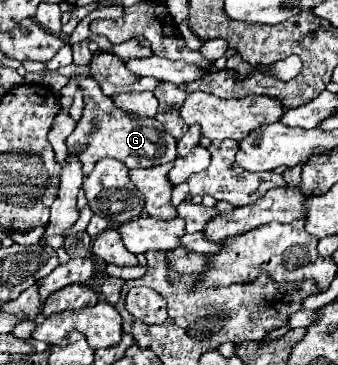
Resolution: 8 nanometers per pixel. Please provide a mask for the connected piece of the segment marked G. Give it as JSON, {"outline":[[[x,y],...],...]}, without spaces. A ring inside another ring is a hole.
{"outline":[[[75,76],[73,80],[79,80],[79,88],[83,88],[85,107],[81,119],[77,122],[77,128],[67,138],[67,146],[71,148],[71,144],[87,144],[87,152],[79,154],[79,160],[83,160],[85,174],[89,174],[101,158],[117,158],[125,162],[127,168],[151,168],[155,164],[173,162],[177,158],[177,140],[165,132],[161,122],[157,122],[155,118],[129,116],[125,110],[117,108],[111,98],[103,96],[99,84],[95,84],[91,76]]]}

